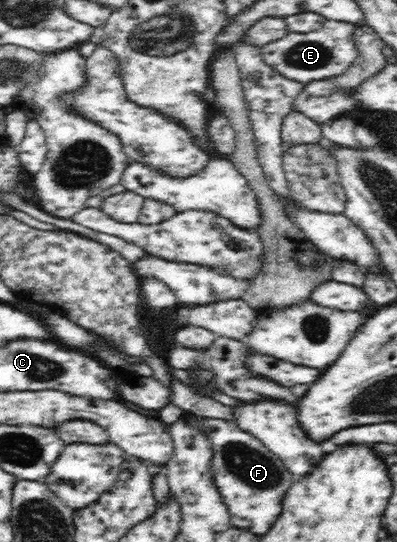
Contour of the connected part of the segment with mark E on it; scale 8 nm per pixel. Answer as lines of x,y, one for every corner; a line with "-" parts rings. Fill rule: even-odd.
327,20
318,31
288,32
286,36
265,44
260,52
266,64
290,80
306,85
313,80
334,78
358,58
358,51
351,39
355,28
354,23

